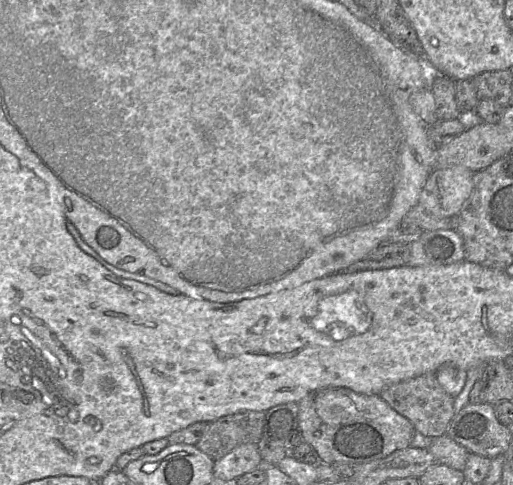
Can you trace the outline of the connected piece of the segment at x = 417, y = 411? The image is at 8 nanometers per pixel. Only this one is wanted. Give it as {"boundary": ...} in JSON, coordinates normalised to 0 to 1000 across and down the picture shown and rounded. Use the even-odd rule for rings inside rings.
{"boundary":[[[830,769],[750,800],[739,816],[780,856],[793,862],[809,887],[834,901],[869,895],[885,852],[885,821],[856,792],[848,769]]]}

